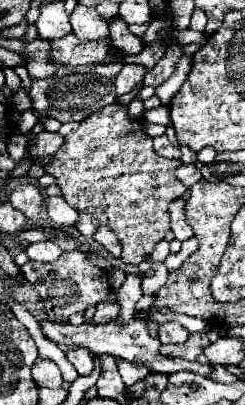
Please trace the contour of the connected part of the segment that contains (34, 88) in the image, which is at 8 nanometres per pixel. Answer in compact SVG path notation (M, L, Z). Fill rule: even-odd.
M155 40L146 45L137 55L127 55L122 60L112 60L106 64L96 66L60 66L52 76L42 80L32 80L30 86L30 98L32 98L32 110L56 118L58 122L82 122L90 114L102 110L104 106L112 104L116 100L116 88L114 80L124 64L137 63L152 69L164 56L167 46L161 40Z

